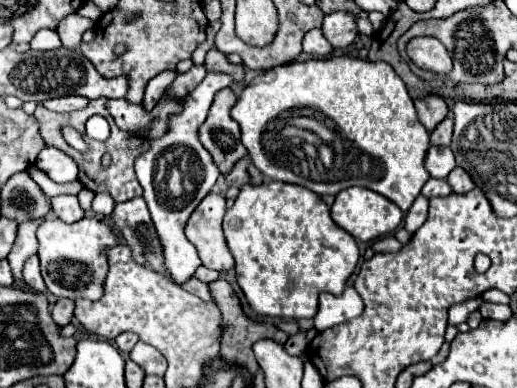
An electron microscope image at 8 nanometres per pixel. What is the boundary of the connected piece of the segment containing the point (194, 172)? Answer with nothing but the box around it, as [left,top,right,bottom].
[135,71,233,285]

